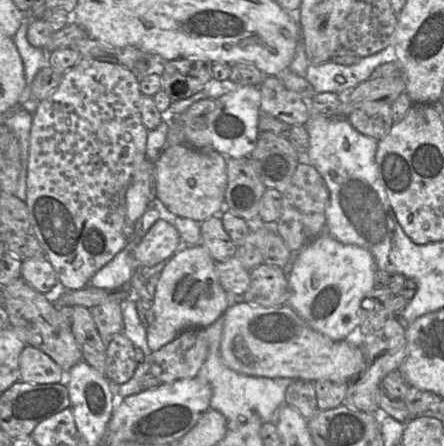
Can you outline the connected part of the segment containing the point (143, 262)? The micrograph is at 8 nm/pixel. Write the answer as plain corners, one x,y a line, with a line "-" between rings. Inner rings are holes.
159,218
150,230
132,245
136,267
153,267
170,258
180,247
181,238
175,226

